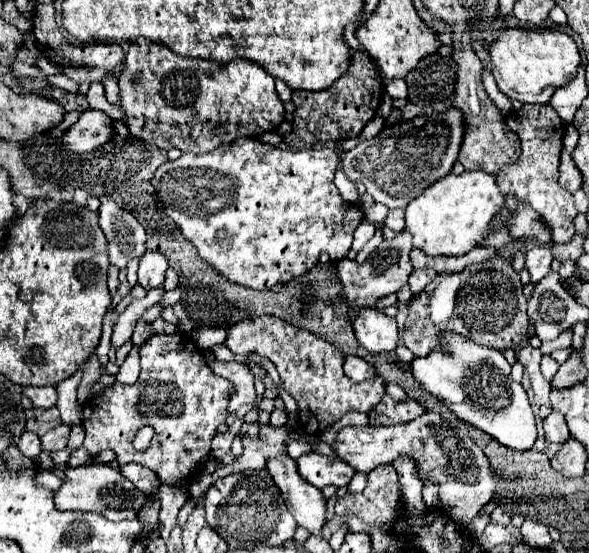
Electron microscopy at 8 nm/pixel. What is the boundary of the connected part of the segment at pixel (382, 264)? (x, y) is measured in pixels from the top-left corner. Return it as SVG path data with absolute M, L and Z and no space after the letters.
M402 231L402 235L398 235L394 241L390 241L388 245L378 247L372 253L372 259L368 259L368 263L356 263L350 259L342 259L338 263L338 279L342 283L342 299L346 301L346 305L350 309L368 309L368 307L376 307L376 303L390 295L396 293L400 287L404 287L408 283L408 275L412 271L410 265L410 249L412 249L412 237L408 231Z

